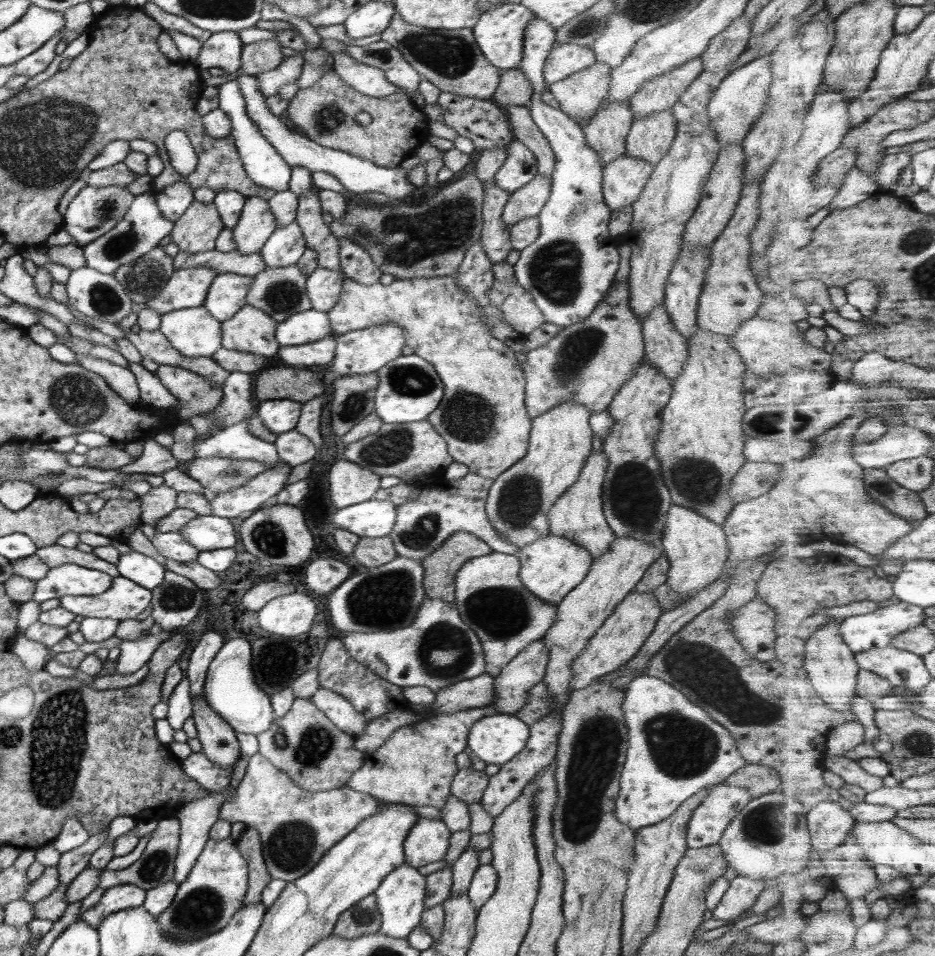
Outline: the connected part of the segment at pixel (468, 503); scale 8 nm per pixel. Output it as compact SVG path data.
M473 472L458 480L448 480L440 474L423 485L423 492L417 499L397 505L396 522L389 534L397 556L420 563L458 532L473 534L493 552L517 555L520 549L506 541L506 537L502 537L502 534L492 527L485 511L485 502L493 482L491 478Z

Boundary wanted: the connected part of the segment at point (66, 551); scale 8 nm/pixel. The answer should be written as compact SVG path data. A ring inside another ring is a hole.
M54 544L45 548L38 548L35 554L49 569L57 568L64 564L76 564L83 568L106 572L112 578L120 576L116 565L101 560L94 554L86 554L76 550L76 548L65 548Z

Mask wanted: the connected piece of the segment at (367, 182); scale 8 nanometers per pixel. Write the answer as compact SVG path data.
M242 73L236 77L236 82L238 82L240 94L242 94L244 102L246 102L246 114L248 114L248 118L250 118L252 124L260 130L260 134L262 134L263 138L268 140L275 150L278 151L278 154L286 161L288 166L301 166L311 172L329 172L339 180L340 184L342 184L350 194L381 193L388 196L392 203L402 202L406 197L410 199L414 190L418 188L408 183L408 170L401 168L401 166L382 168L359 156L322 146L314 142L314 140L310 140L308 137L295 134L290 131L279 118L270 112L266 104L267 98L260 94L254 76Z

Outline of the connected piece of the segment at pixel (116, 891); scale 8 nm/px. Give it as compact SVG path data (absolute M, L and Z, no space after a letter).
M121 884L107 888L100 900L91 908L78 914L78 920L97 929L106 916L119 910L142 907L145 890L135 884Z

